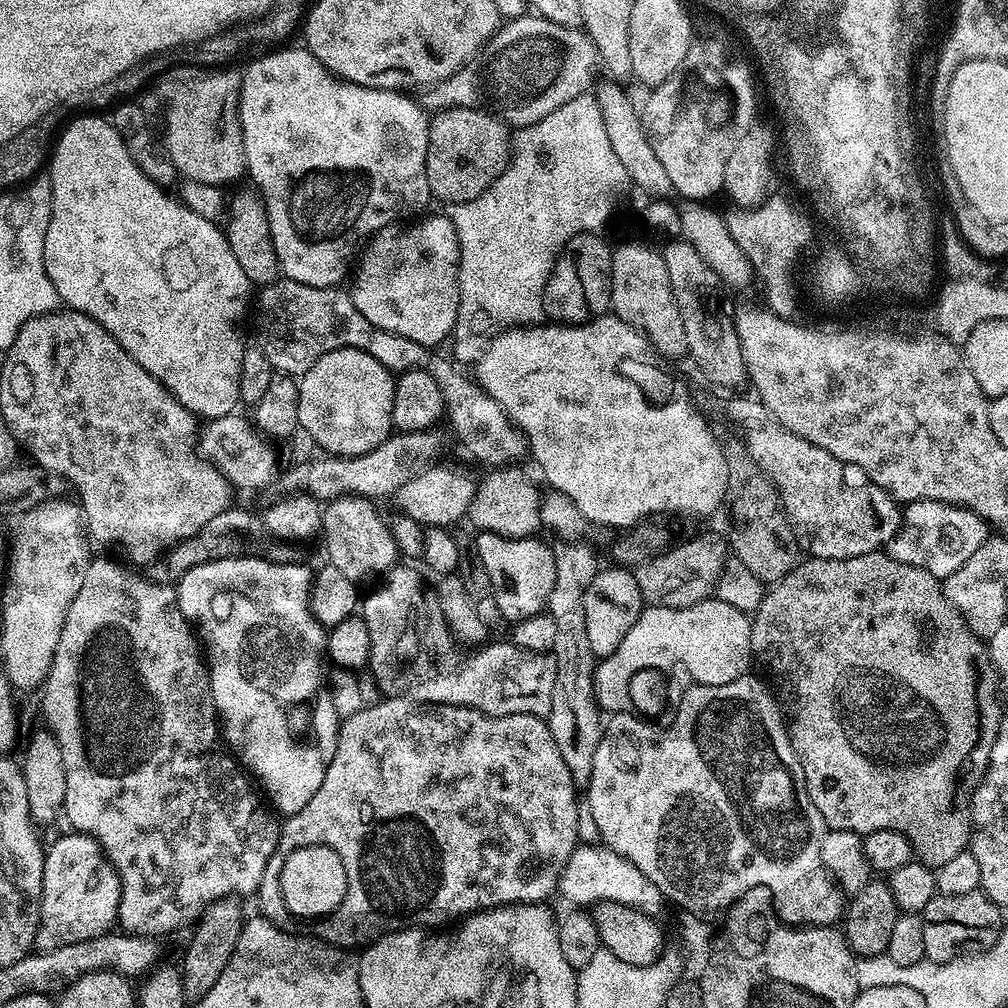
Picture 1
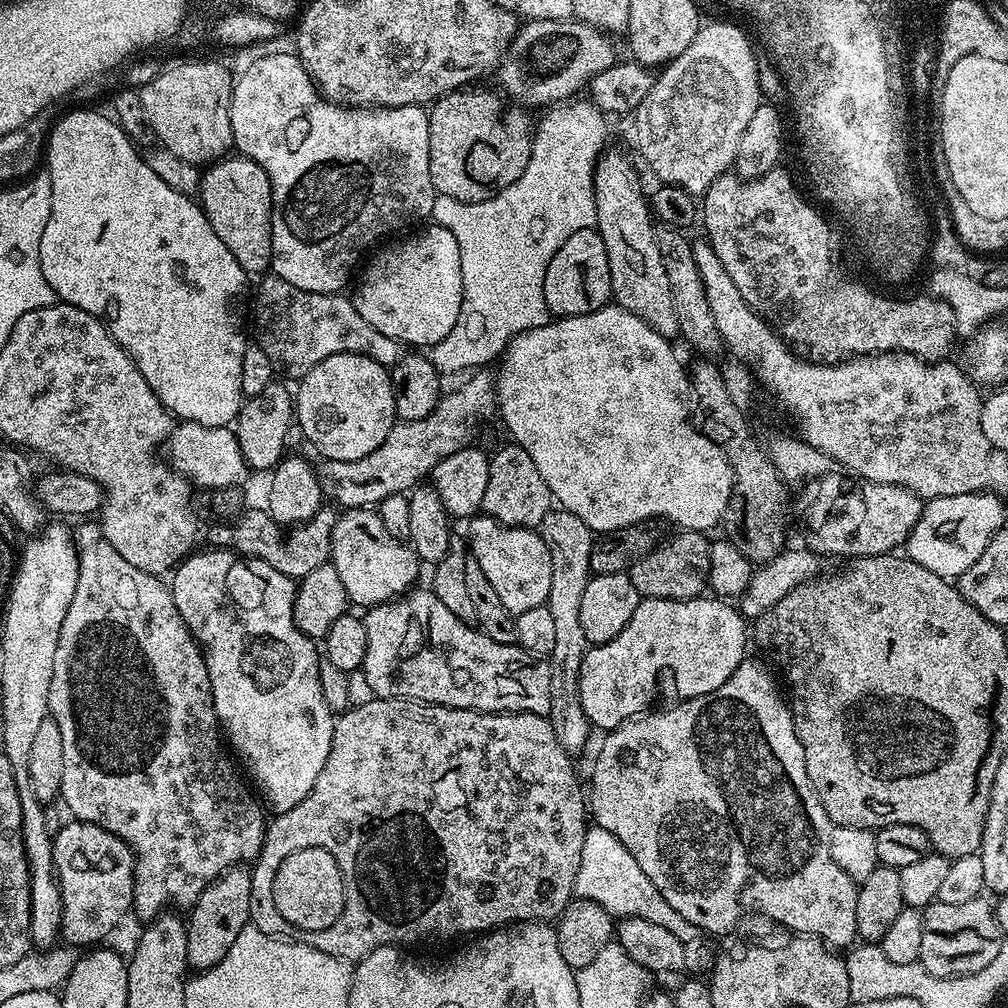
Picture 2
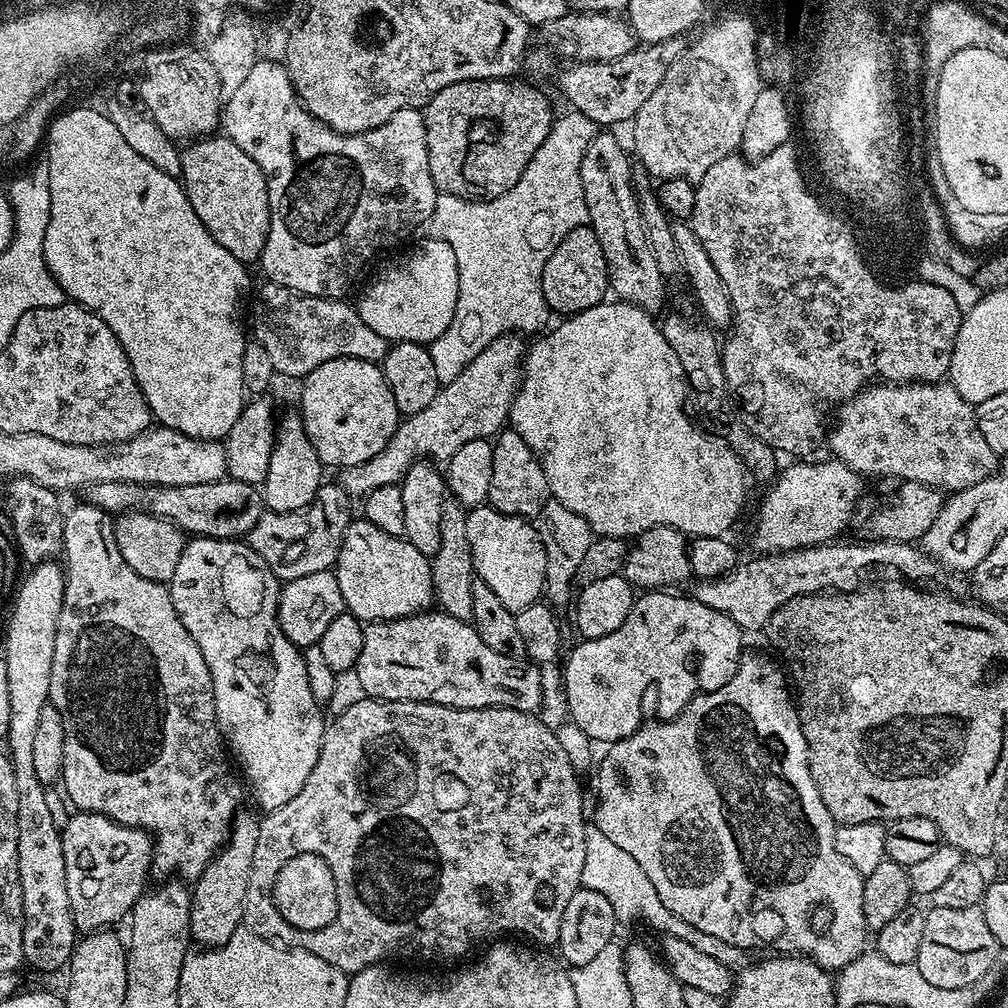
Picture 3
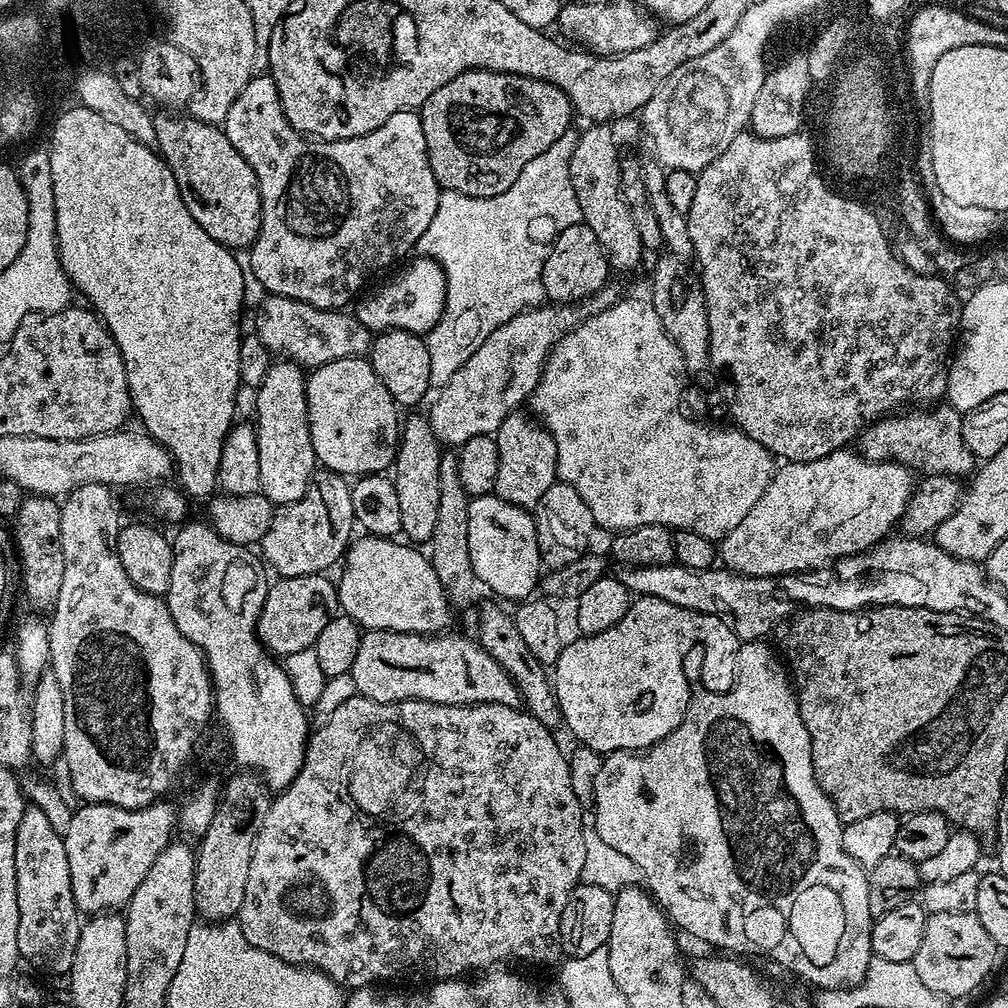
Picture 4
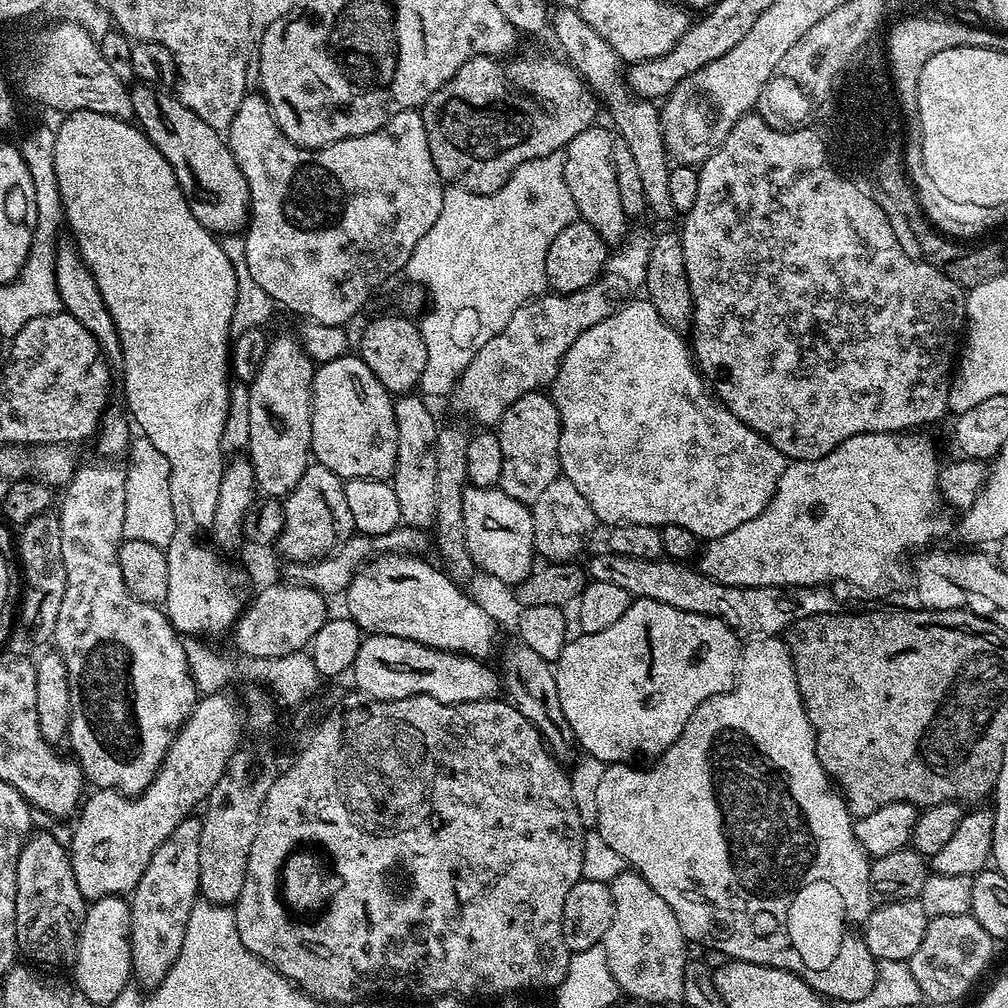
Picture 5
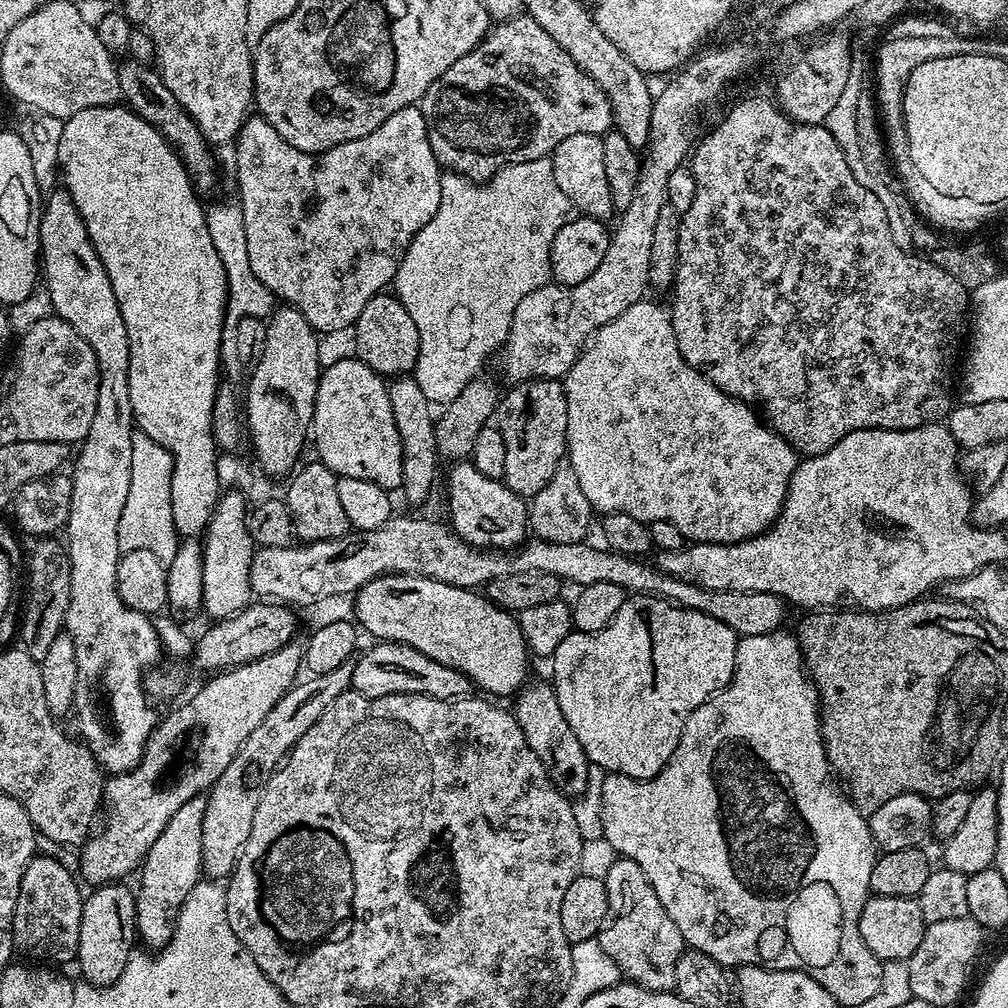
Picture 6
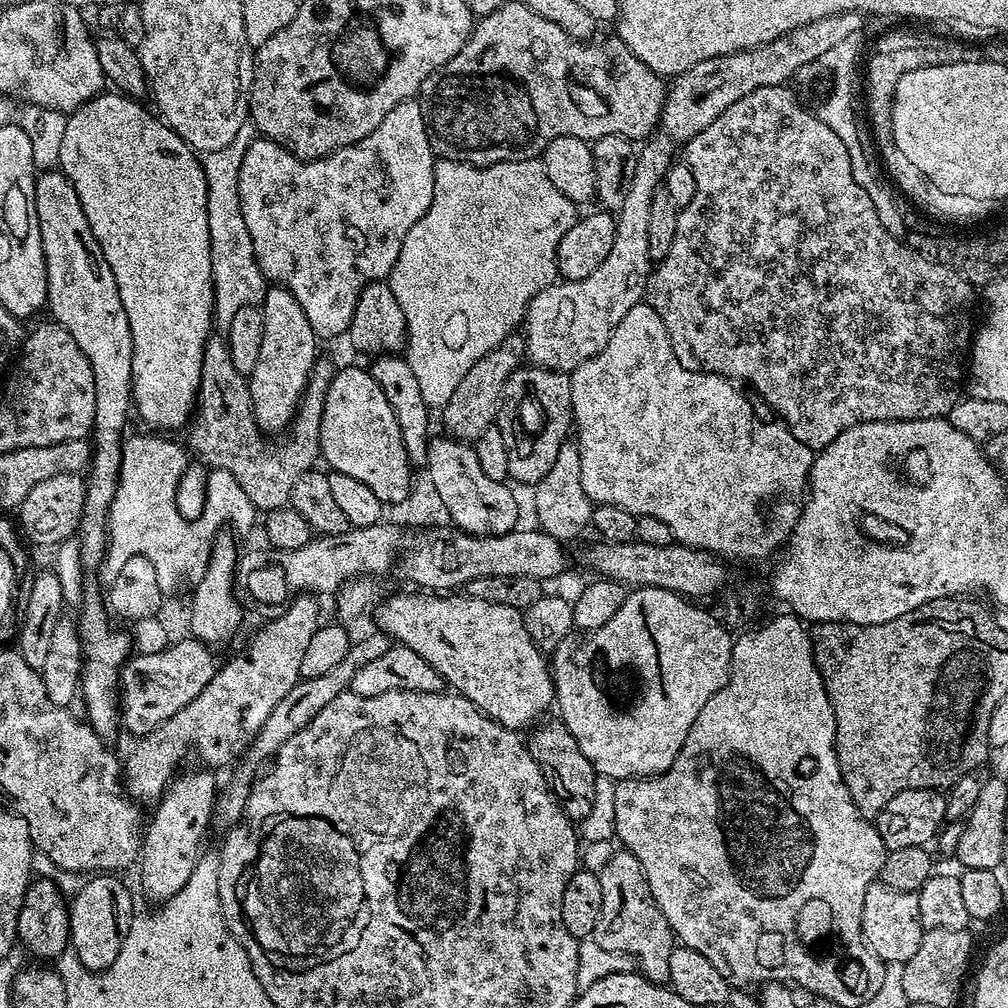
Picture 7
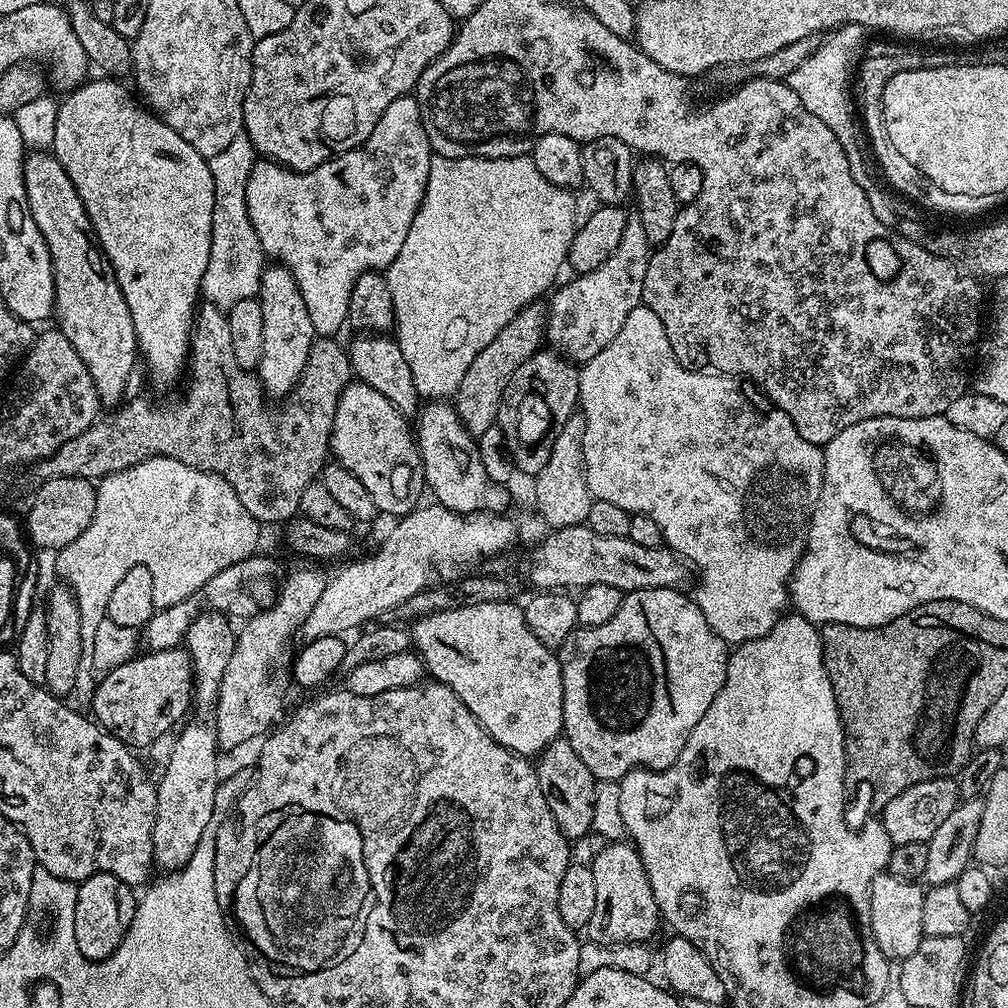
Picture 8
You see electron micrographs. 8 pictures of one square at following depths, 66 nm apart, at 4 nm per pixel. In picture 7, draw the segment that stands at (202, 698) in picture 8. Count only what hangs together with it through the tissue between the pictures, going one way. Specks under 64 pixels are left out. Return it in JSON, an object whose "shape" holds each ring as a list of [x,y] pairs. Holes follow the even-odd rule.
{"shape":[[[222,530],[214,538],[208,565],[204,577],[195,581],[192,592],[192,609],[188,612],[188,624],[192,627],[191,635],[209,646],[224,644],[236,636],[240,623],[244,620],[244,612],[240,609],[240,600],[236,589],[236,552],[237,537],[231,531]],[[200,770],[204,772],[188,772],[177,775],[172,783],[168,785],[158,805],[155,807],[156,813],[152,816],[152,821],[147,821],[142,832],[142,843],[140,846],[140,884],[144,887],[144,892],[155,902],[163,902],[170,899],[186,882],[190,882],[190,874],[194,874],[194,866],[200,860],[204,835],[208,832],[208,827],[213,827],[214,813],[216,810],[216,797],[218,795],[218,783],[216,784],[217,773],[212,770]]]}

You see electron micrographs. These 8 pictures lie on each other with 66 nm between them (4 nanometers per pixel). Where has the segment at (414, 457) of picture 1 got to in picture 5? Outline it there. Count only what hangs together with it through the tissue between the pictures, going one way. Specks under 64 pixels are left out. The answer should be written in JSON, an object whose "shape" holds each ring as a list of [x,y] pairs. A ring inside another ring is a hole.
{"shape":[[[633,231],[624,243],[609,255],[600,276],[594,282],[590,282],[590,286],[577,292],[538,296],[534,300],[527,300],[525,304],[518,306],[518,310],[514,310],[514,314],[510,314],[510,322],[506,322],[504,329],[494,334],[494,338],[490,338],[490,342],[486,342],[486,346],[482,346],[482,350],[478,350],[478,354],[470,358],[470,366],[466,366],[466,370],[456,380],[450,400],[456,403],[456,408],[462,415],[477,420],[480,426],[499,425],[504,411],[514,406],[514,402],[518,402],[522,394],[538,392],[551,385],[552,379],[558,374],[566,350],[574,346],[578,334],[590,330],[590,326],[602,322],[602,318],[610,318],[610,314],[629,303],[643,289],[646,262],[650,262],[652,242],[649,233],[635,232]]]}

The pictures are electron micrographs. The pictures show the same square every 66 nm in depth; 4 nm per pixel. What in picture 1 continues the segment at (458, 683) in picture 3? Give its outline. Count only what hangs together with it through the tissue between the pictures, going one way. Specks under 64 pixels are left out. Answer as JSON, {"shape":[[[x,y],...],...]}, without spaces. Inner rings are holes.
{"shape":[[[397,567],[389,571],[383,577],[384,585],[376,588],[368,597],[366,595],[362,600],[362,615],[366,622],[366,630],[370,630],[370,658],[368,659],[368,668],[381,693],[388,698],[403,698],[405,700],[415,700],[421,704],[461,704],[463,708],[477,708],[487,716],[505,716],[506,714],[530,714],[531,716],[542,716],[547,718],[550,714],[550,701],[554,699],[554,674],[556,673],[556,659],[547,652],[531,652],[525,648],[519,648],[518,645],[505,642],[505,644],[485,643],[477,647],[467,656],[465,649],[461,647],[452,631],[448,628],[446,618],[442,618],[442,610],[436,601],[435,591],[431,587],[423,588],[424,580],[412,568]]]}

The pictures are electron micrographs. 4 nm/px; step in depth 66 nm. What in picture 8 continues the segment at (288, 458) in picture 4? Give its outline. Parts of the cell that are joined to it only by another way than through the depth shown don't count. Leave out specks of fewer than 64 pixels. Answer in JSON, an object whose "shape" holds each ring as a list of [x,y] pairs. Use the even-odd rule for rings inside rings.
{"shape":[[[273,263],[265,267],[258,299],[265,329],[262,362],[258,369],[260,384],[269,397],[283,398],[292,391],[310,358],[312,341],[317,339],[316,331],[314,326],[310,326],[310,313],[306,311],[306,302],[302,302],[294,274],[281,264]]]}

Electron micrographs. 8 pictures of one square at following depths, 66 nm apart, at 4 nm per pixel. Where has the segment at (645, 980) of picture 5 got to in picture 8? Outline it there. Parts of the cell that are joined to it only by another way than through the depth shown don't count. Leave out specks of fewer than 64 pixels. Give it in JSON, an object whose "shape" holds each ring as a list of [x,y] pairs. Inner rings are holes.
{"shape":[[[605,843],[601,852],[591,857],[596,901],[586,932],[594,944],[643,944],[651,941],[656,927],[661,927],[660,908],[654,902],[654,890],[650,890],[650,878],[642,866],[640,853],[631,843]]]}

